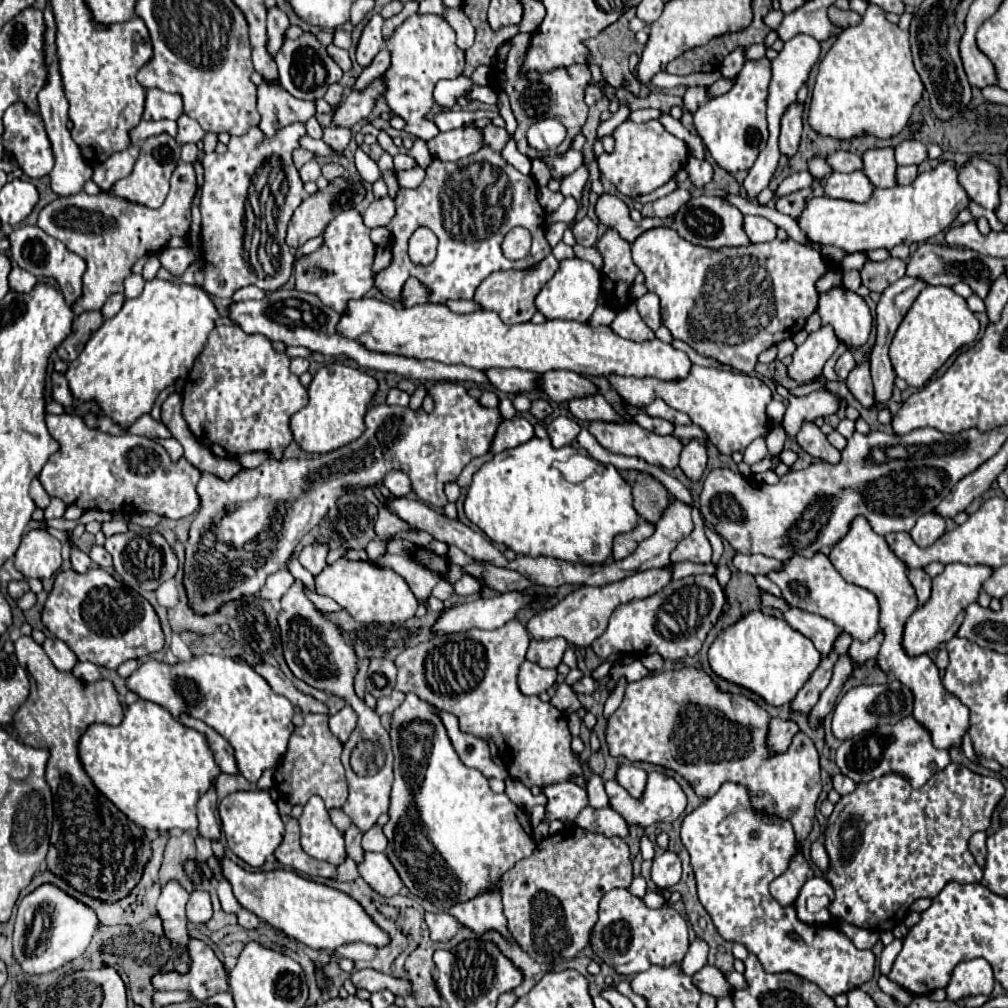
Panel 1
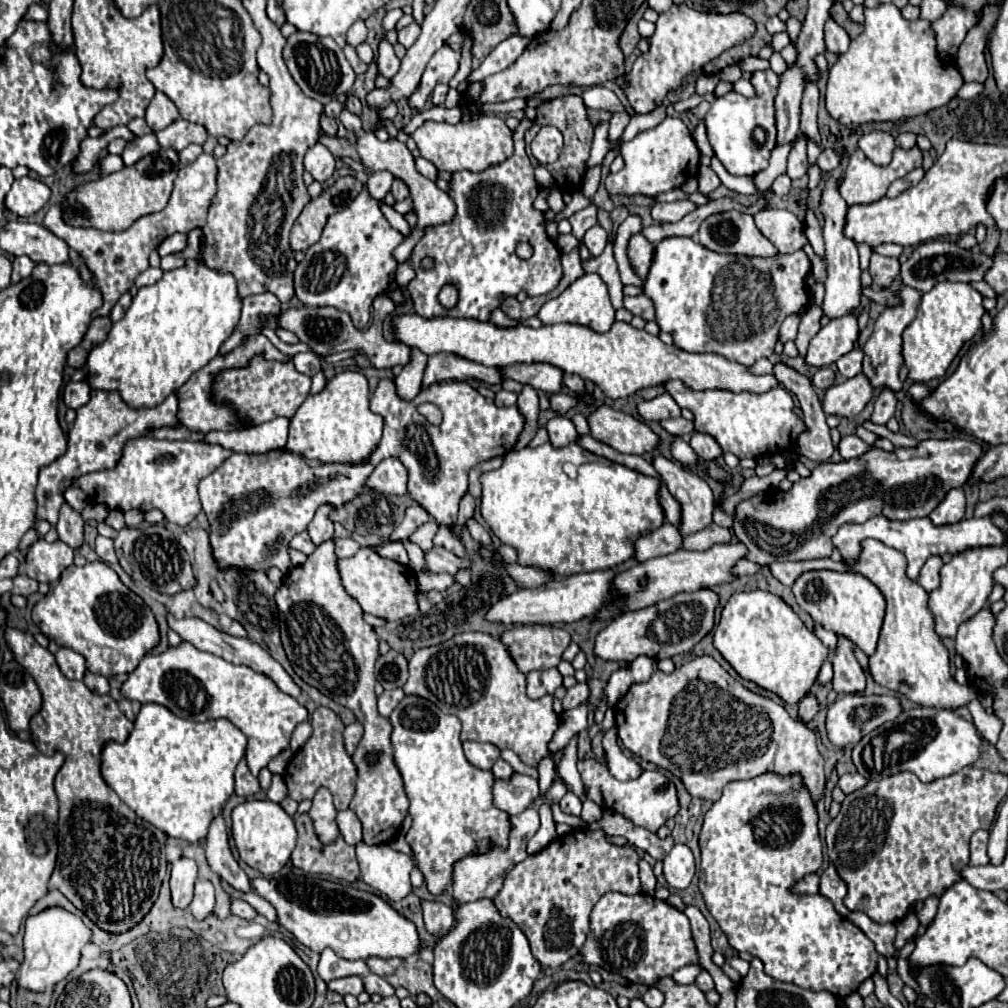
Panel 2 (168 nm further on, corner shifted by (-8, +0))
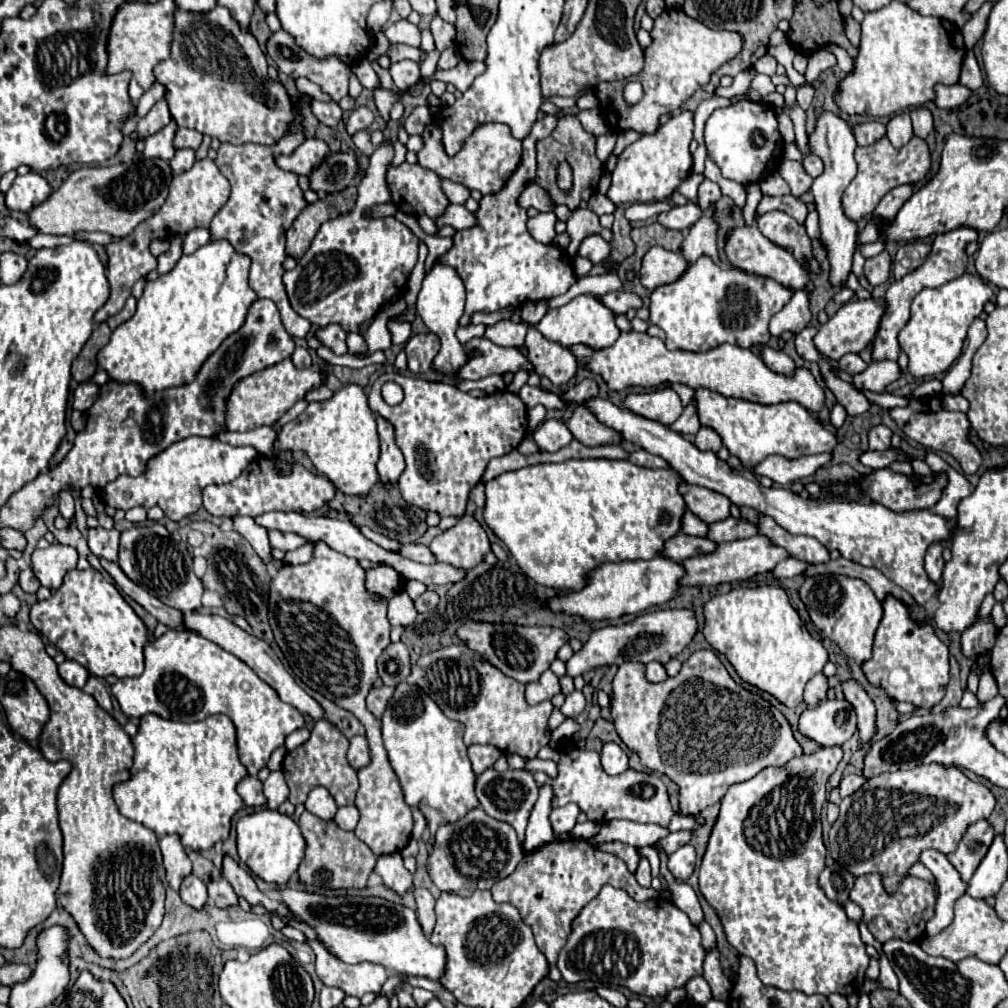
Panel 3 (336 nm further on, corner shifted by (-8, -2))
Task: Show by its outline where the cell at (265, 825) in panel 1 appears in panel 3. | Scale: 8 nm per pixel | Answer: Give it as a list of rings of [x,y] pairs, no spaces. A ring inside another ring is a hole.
[[[262,809],[252,815],[246,815],[236,825],[238,831],[238,855],[240,861],[246,863],[246,867],[266,883],[278,883],[286,885],[292,873],[296,873],[298,865],[302,863],[306,839],[300,833],[300,827],[296,821],[292,821],[288,815],[282,815],[272,809]]]

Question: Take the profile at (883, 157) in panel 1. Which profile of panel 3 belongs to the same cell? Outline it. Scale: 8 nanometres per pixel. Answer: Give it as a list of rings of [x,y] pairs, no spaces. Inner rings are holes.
[[[866,121],[854,127],[854,135],[856,135],[858,145],[872,145],[886,135],[886,127],[880,121]]]

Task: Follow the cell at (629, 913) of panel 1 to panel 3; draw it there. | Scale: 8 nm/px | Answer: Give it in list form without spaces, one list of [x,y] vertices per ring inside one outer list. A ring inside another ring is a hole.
[[[604,885],[574,919],[556,967],[566,983],[592,981],[626,987],[636,995],[666,997],[672,989],[684,987],[688,979],[702,975],[704,955],[698,927],[674,903],[662,897],[638,903],[624,889]]]

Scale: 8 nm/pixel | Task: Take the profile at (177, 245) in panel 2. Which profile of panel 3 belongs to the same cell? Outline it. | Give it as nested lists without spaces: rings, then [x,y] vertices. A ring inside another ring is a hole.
[[[192,229],[192,231],[186,235],[186,239],[184,239],[184,243],[182,243],[182,249],[184,249],[184,253],[192,253],[192,251],[196,251],[198,247],[206,245],[208,241],[210,241],[210,231],[208,231],[208,229]]]

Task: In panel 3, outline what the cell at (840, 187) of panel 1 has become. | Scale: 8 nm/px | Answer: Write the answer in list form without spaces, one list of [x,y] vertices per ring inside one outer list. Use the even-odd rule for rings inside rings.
[[[888,137],[878,139],[872,145],[866,147],[858,147],[856,149],[856,163],[858,163],[858,175],[852,179],[852,183],[846,187],[844,197],[842,197],[842,207],[848,219],[852,221],[862,221],[866,217],[872,215],[872,211],[876,209],[878,201],[894,187],[898,185],[916,185],[918,181],[922,181],[932,165],[930,159],[930,149],[928,143],[920,137],[912,137],[904,147],[896,149]]]

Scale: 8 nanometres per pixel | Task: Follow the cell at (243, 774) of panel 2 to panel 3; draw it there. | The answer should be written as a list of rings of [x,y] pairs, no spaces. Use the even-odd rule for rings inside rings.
[[[244,777],[238,785],[238,795],[242,797],[244,805],[248,807],[262,807],[266,805],[266,797],[262,793],[262,783],[256,777]]]

